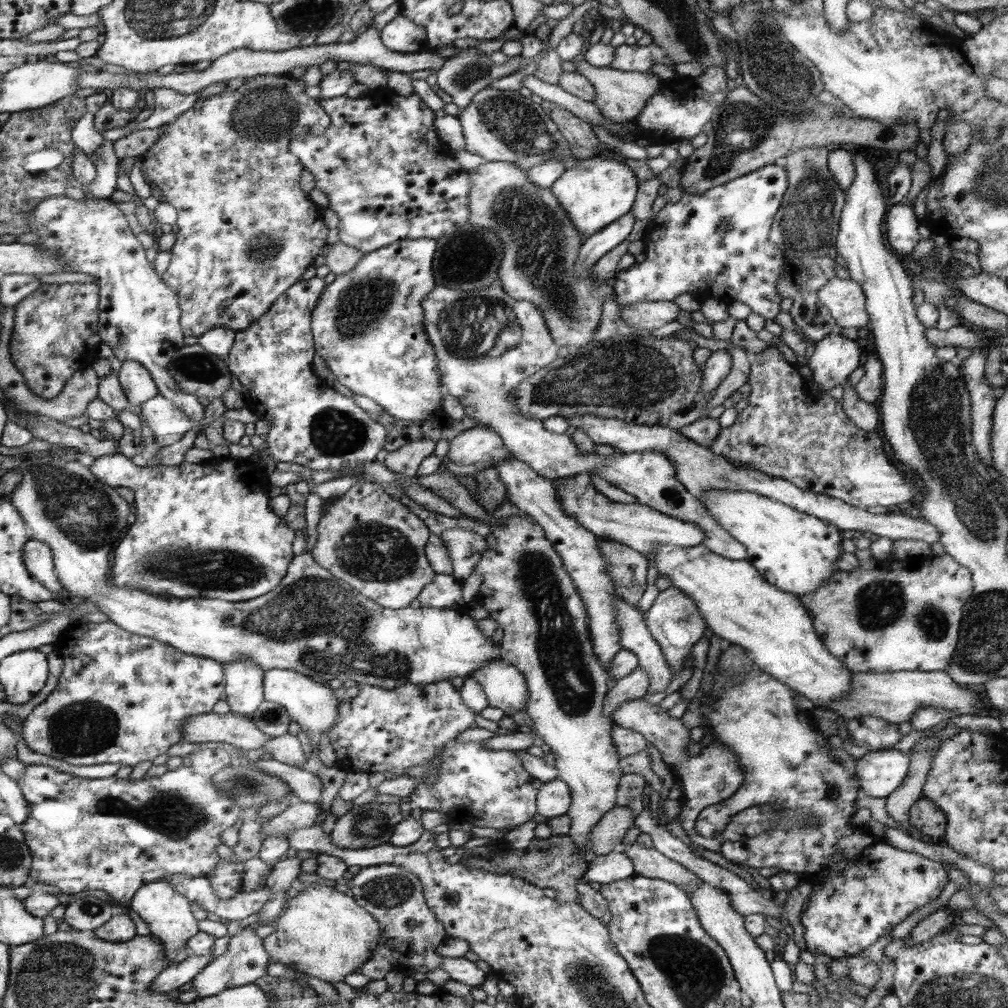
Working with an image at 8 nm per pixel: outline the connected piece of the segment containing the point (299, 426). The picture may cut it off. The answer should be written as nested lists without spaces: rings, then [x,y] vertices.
[[[317,276],[290,287],[250,328],[235,332],[234,343],[226,358],[227,367],[248,390],[248,407],[259,419],[269,422],[269,431],[265,435],[274,461],[296,462],[314,470],[357,468],[366,462],[372,463],[378,452],[384,450],[388,429],[371,417],[353,397],[337,392],[312,372],[312,358],[316,354],[316,344],[312,344],[312,314],[325,288],[326,282]]]

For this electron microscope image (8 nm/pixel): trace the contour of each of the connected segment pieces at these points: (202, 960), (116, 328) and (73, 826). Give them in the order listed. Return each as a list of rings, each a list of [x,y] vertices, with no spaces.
[[[212,953],[188,956],[184,960],[170,964],[154,979],[153,990],[157,993],[168,993],[184,986],[210,964],[212,956]]]
[[[66,196],[48,198],[38,204],[38,207],[29,215],[30,232],[34,232],[42,238],[34,244],[41,251],[52,253],[58,257],[72,271],[91,274],[99,280],[100,285],[100,334],[102,341],[113,350],[118,360],[135,360],[145,365],[146,370],[151,374],[157,383],[160,394],[168,397],[173,403],[182,409],[193,420],[196,427],[205,426],[203,422],[205,408],[194,393],[187,393],[174,380],[169,373],[169,364],[172,356],[178,348],[184,347],[184,334],[182,332],[181,315],[184,310],[180,305],[180,297],[174,288],[160,280],[156,270],[146,258],[144,246],[138,242],[138,238],[128,228],[126,216],[118,210],[114,202],[98,198],[85,199],[82,201],[72,200]]]
[[[197,749],[191,754],[187,754],[183,758],[183,763],[175,770],[169,770],[162,774],[162,776],[148,777],[144,775],[142,778],[133,779],[132,777],[118,778],[116,775],[107,778],[82,778],[80,776],[74,776],[72,774],[62,772],[52,766],[44,764],[29,764],[24,767],[23,777],[20,777],[17,781],[21,785],[21,791],[25,799],[29,803],[30,818],[24,823],[20,824],[25,833],[26,844],[33,853],[32,868],[30,875],[33,876],[33,880],[36,882],[42,882],[44,884],[52,884],[52,886],[58,886],[60,892],[64,894],[76,894],[82,892],[82,890],[104,890],[107,892],[114,901],[129,904],[132,902],[132,898],[137,894],[137,891],[145,884],[156,882],[160,879],[166,879],[171,874],[183,874],[190,878],[202,878],[213,874],[213,870],[220,862],[220,857],[216,853],[216,846],[220,841],[220,834],[234,826],[236,821],[240,819],[240,811],[243,808],[238,806],[239,804],[230,795],[219,791],[217,785],[213,784],[213,776],[222,769],[229,767],[231,764],[239,764],[241,761],[231,756],[225,749]]]

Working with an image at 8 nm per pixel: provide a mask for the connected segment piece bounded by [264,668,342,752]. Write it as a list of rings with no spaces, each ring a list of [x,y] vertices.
[[[274,668],[265,670],[264,693],[266,701],[283,706],[291,720],[301,726],[302,732],[306,732],[310,738],[314,751],[319,752],[323,745],[327,744],[326,737],[323,737],[322,734],[328,733],[338,721],[339,704],[341,703],[338,696],[342,695],[341,692],[335,692],[330,685],[314,682],[311,677],[301,673]]]

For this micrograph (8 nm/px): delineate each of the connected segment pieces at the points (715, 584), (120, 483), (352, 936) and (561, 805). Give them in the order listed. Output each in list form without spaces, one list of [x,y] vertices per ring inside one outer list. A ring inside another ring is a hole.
[[[704,544],[694,547],[672,547],[672,545],[658,545],[652,551],[649,564],[654,564],[657,577],[670,578],[670,584],[678,587],[690,600],[694,600],[702,619],[706,621],[708,633],[720,636],[724,644],[735,644],[747,651],[752,664],[762,672],[770,674],[795,692],[810,699],[816,707],[823,704],[845,699],[852,686],[852,672],[846,668],[839,658],[836,658],[822,642],[813,627],[812,617],[796,596],[783,592],[766,583],[762,574],[746,560],[729,560],[714,555]]]
[[[120,452],[110,453],[94,460],[89,468],[90,472],[101,481],[112,488],[119,487],[125,491],[129,491],[132,500],[135,503],[136,519],[135,522],[127,529],[126,537],[123,538],[118,547],[114,549],[113,559],[113,579],[114,585],[119,587],[137,587],[144,592],[152,593],[154,596],[162,596],[167,599],[178,598],[180,600],[190,600],[194,598],[224,600],[230,603],[244,603],[248,600],[258,599],[260,596],[268,595],[274,588],[281,585],[281,581],[285,579],[286,568],[288,568],[288,560],[293,560],[292,540],[294,540],[294,530],[290,530],[284,522],[284,518],[280,518],[275,512],[272,512],[266,496],[268,492],[268,480],[266,473],[260,469],[259,461],[254,458],[233,459],[231,456],[218,458],[214,456],[204,464],[196,464],[182,461],[176,466],[144,466],[134,464],[132,458],[124,456]]]
[[[333,883],[304,884],[304,892],[299,893],[283,908],[284,913],[278,917],[277,929],[263,938],[264,948],[277,963],[294,968],[300,973],[318,978],[324,982],[342,982],[348,974],[357,971],[365,962],[373,958],[373,952],[381,938],[381,924],[377,917],[357,903],[357,899],[334,889]]]
[[[560,779],[542,783],[536,801],[536,814],[548,820],[567,815],[571,806],[570,787]]]

